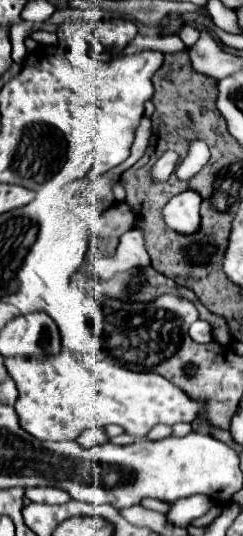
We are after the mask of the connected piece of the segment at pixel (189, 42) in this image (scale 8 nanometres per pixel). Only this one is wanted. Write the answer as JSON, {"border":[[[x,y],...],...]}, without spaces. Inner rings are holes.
{"border":[[[182,26],[182,28],[180,28],[180,38],[182,38],[184,44],[190,48],[190,46],[194,46],[196,40],[200,38],[200,32],[194,30],[194,28],[190,28],[190,26]]]}

